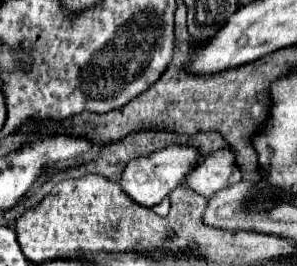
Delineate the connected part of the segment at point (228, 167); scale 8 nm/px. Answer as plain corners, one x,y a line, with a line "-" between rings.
225,147
201,159
199,165
193,169
193,175
189,175
187,185
191,185
193,191
205,197
211,197
219,189
239,183
239,173
241,171
235,161
235,151
231,147

